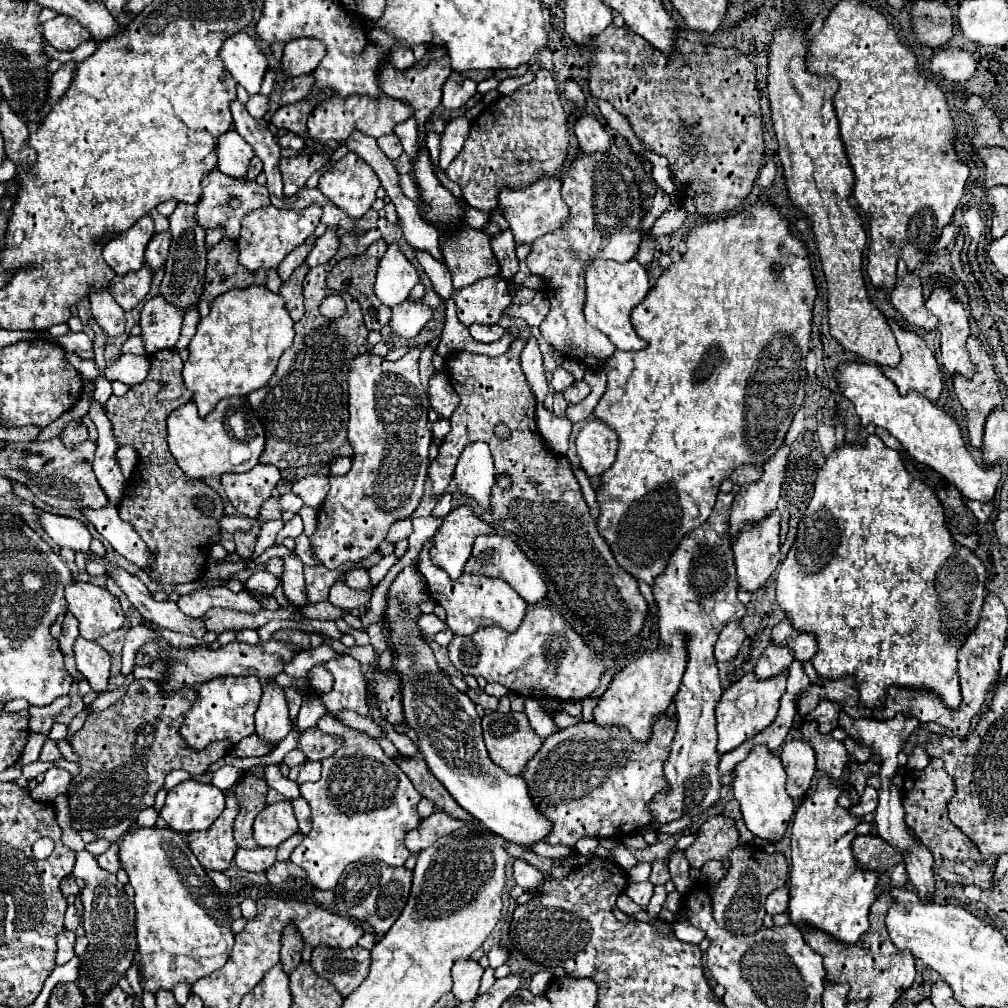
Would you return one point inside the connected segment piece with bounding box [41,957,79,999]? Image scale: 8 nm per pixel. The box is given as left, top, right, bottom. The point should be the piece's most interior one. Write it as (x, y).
(67, 973)

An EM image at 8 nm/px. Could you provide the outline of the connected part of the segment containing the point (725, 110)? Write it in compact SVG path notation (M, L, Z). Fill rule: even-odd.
M609 25L603 33L595 35L593 37L593 53L591 53L591 59L589 59L589 89L591 89L591 95L597 97L597 99L609 101L615 107L615 111L619 111L623 117L627 117L633 133L639 137L641 145L647 151L653 151L653 153L659 153L659 155L667 157L669 169L671 169L671 179L673 179L673 183L677 187L679 199L685 201L689 197L695 197L697 199L697 211L703 217L733 213L733 211L741 209L741 205L749 197L749 185L753 189L753 181L755 181L759 169L763 167L763 151L765 151L765 145L763 145L763 131L761 131L759 95L757 95L757 87L755 87L755 79L753 77L755 77L755 65L741 51L737 51L737 49L719 49L719 47L713 47L713 45L701 45L701 43L691 43L689 41L689 45L677 45L673 57L665 57L653 45L649 45L643 37L635 35L627 25L623 25L623 27ZM681 67L689 67L691 69L691 73L687 75L687 79L681 79L679 77L679 69ZM691 81L701 81L701 87L695 87L695 83L691 83Z

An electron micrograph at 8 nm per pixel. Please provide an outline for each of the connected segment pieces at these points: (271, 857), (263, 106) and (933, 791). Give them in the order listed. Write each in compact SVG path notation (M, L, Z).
M257 847L253 851L247 851L247 849L237 849L235 853L235 865L243 871L253 871L253 873L263 873L267 871L277 859L275 859L275 853L277 849L263 849L263 847Z
M257 93L257 95L251 95L245 107L247 107L247 111L249 111L251 117L255 117L255 119L263 119L265 113L269 111L269 97L259 95L259 93Z
M931 759L931 763L921 771L907 771L903 785L903 807L905 823L917 833L921 843L933 853L933 871L947 883L977 885L979 889L989 889L993 885L993 873L997 857L983 857L977 845L959 831L947 817L947 801L955 791L955 783L947 775L941 759Z

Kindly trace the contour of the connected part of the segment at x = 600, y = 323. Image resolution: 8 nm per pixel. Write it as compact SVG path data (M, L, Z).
M591 261L587 265L587 303L585 303L585 319L605 333L619 351L639 351L647 347L633 325L631 325L631 311L645 299L647 291L651 289L647 271L637 261L617 263L617 261Z

